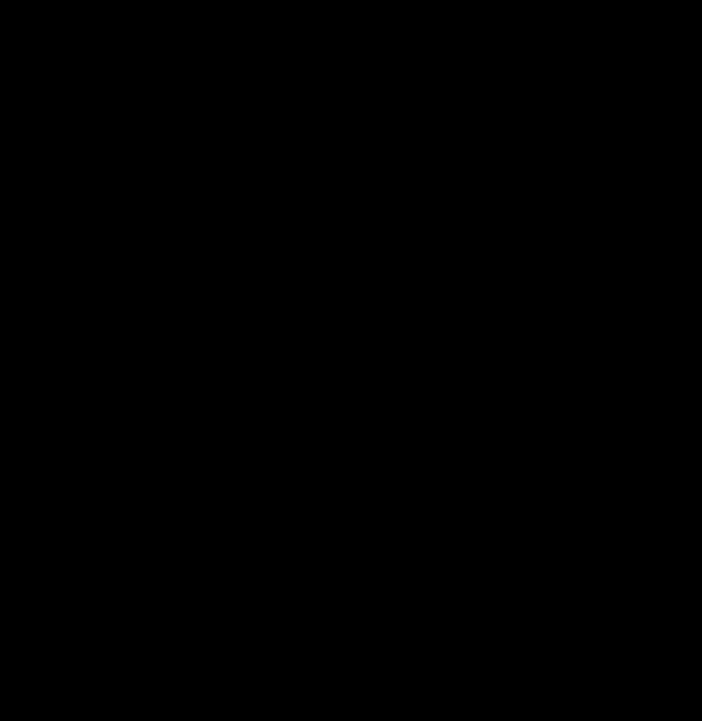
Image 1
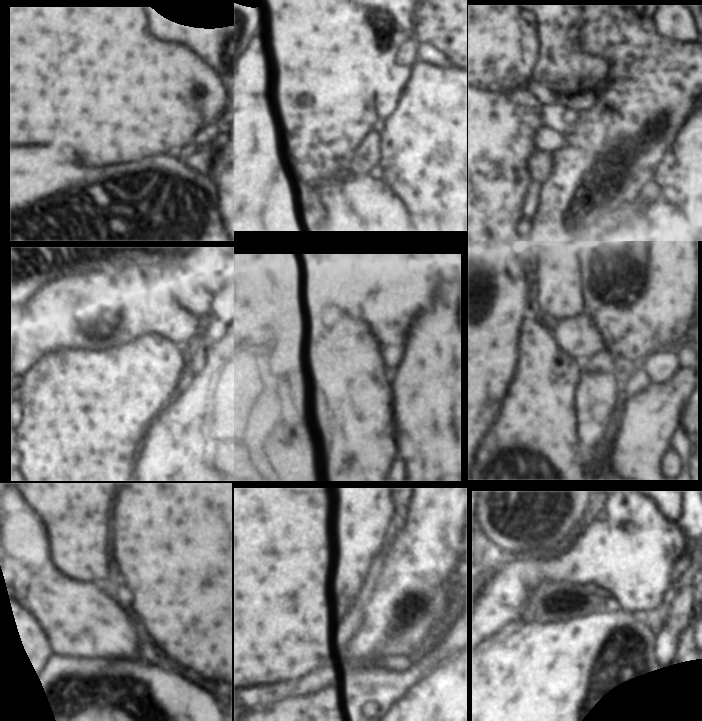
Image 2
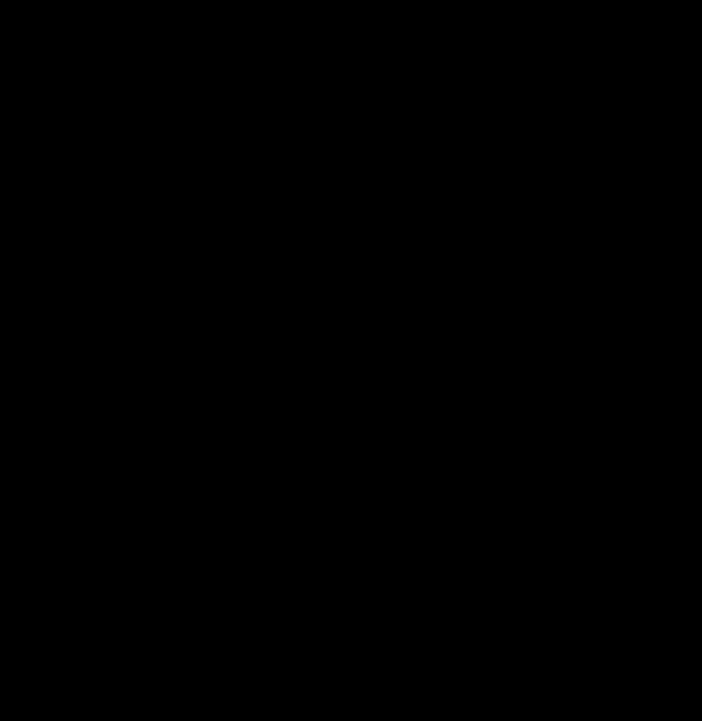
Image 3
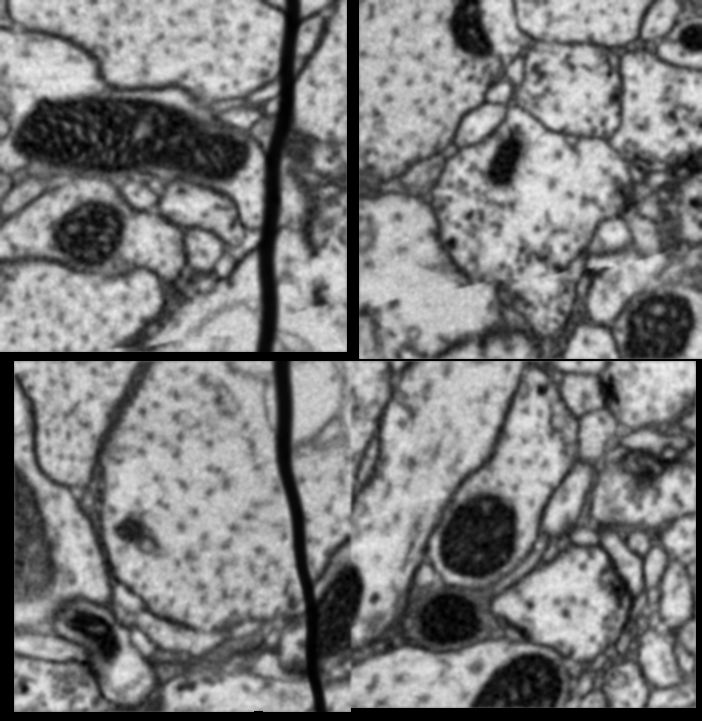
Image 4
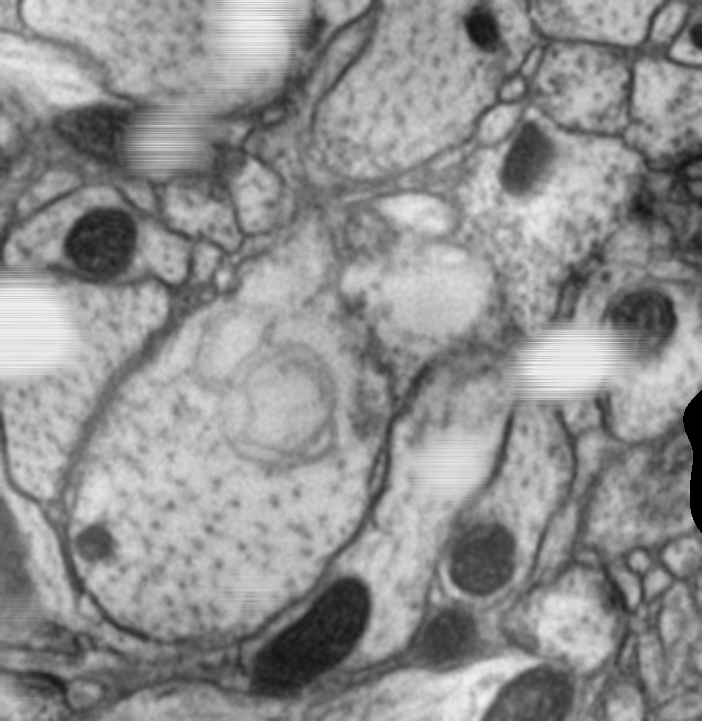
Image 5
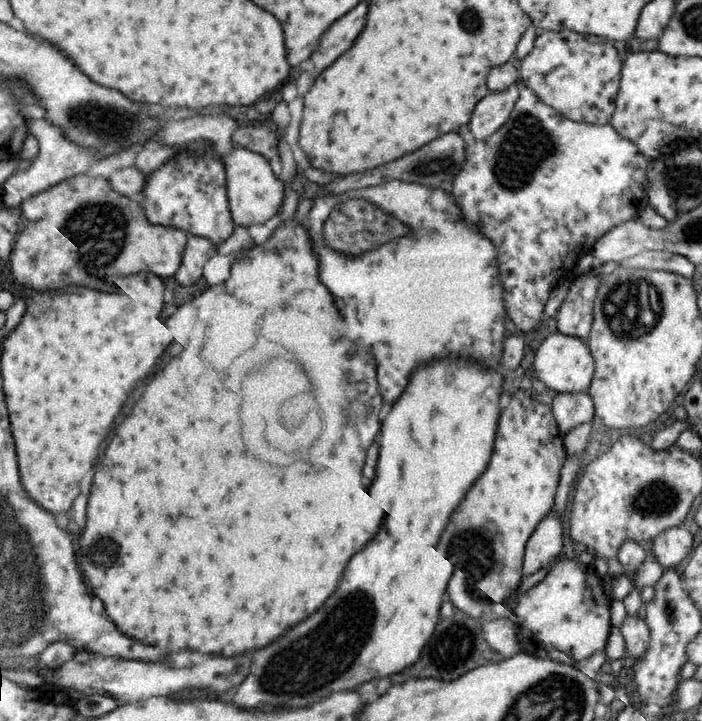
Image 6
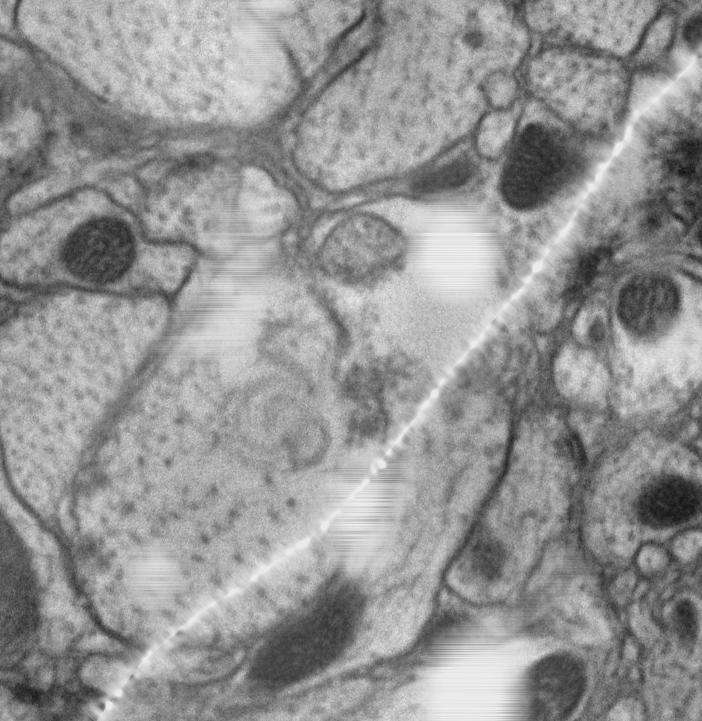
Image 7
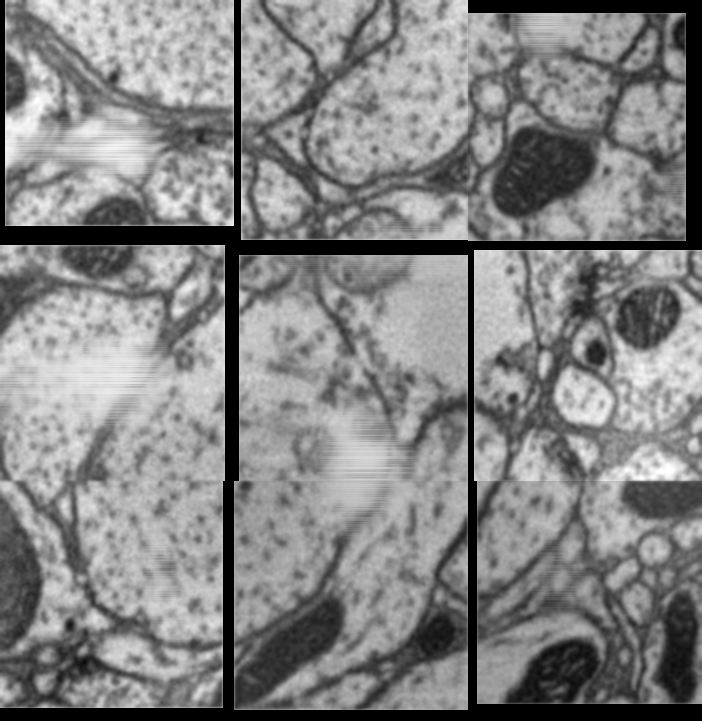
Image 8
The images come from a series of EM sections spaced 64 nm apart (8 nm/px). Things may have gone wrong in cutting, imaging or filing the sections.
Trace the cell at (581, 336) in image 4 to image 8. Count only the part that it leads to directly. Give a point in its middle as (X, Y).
(584, 401)

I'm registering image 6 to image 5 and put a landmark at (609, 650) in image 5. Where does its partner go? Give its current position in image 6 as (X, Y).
(599, 641)

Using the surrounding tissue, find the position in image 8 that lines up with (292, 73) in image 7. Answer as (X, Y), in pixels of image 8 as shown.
(305, 65)

